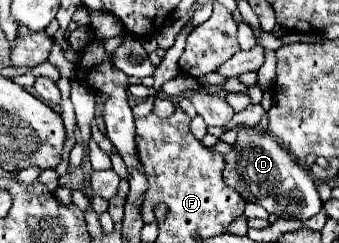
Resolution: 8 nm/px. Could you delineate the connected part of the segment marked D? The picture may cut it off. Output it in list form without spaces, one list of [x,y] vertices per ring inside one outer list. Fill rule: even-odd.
[[[243,127],[239,131],[239,139],[233,145],[235,153],[227,153],[227,169],[223,171],[225,181],[231,187],[241,191],[241,197],[263,205],[269,213],[279,217],[293,217],[293,219],[309,219],[323,209],[323,201],[319,199],[317,187],[309,173],[299,167],[297,161],[281,147],[269,133],[259,133],[257,127]]]

